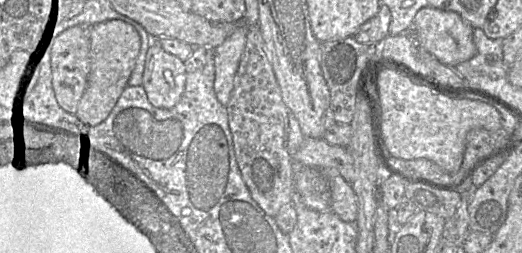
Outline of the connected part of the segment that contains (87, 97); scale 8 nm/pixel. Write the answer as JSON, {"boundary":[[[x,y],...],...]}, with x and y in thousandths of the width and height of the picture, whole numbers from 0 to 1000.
{"boundary":[[[232,79],[182,95],[170,111],[170,138],[172,285],[144,455],[159,486],[184,498],[205,466],[243,340],[266,217],[270,162],[259,111]]]}

